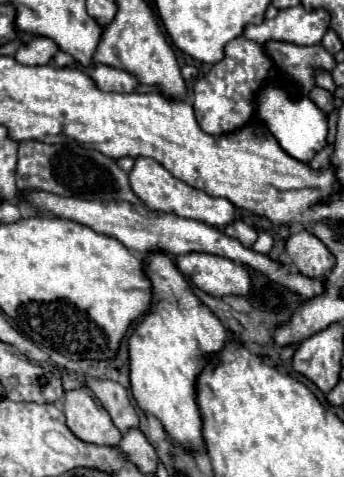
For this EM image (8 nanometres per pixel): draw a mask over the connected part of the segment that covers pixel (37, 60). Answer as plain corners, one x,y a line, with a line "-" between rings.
32,38
32,42
26,42
24,46
18,48
16,52
16,60
20,64
48,64
52,60
52,56
58,52
58,46
50,40
50,38

